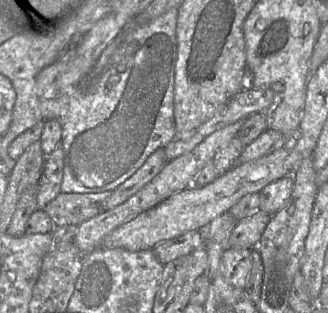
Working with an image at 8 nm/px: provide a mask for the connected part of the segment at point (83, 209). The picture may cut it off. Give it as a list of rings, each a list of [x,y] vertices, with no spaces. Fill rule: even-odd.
[[[111,191],[99,193],[59,193],[50,201],[43,210],[52,220],[55,227],[57,226],[78,226],[82,222],[95,217],[103,210],[103,203],[110,196]]]

